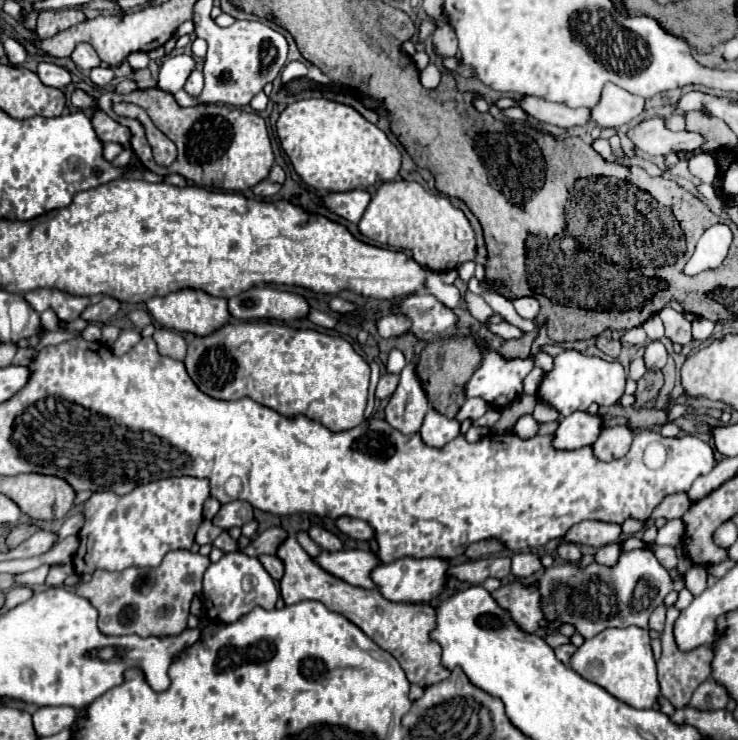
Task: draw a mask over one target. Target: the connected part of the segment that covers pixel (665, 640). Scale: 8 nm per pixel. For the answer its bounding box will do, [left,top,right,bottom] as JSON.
[657,606,715,708]

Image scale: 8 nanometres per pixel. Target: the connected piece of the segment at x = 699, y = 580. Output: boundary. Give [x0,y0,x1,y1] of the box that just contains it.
[685,566,707,596]

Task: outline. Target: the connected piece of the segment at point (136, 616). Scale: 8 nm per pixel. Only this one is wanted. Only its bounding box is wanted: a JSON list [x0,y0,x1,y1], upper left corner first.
[77,550,209,636]

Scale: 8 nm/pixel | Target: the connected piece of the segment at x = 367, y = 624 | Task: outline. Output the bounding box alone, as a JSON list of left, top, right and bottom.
[277,536,451,688]

